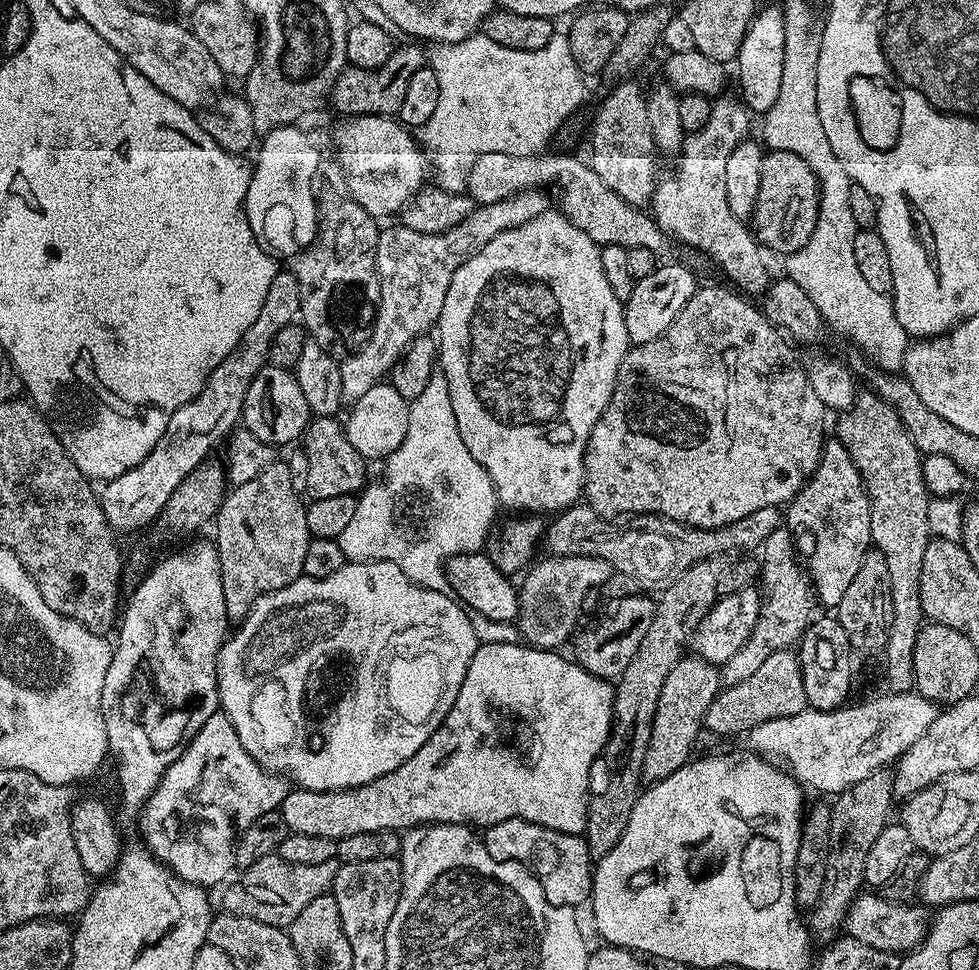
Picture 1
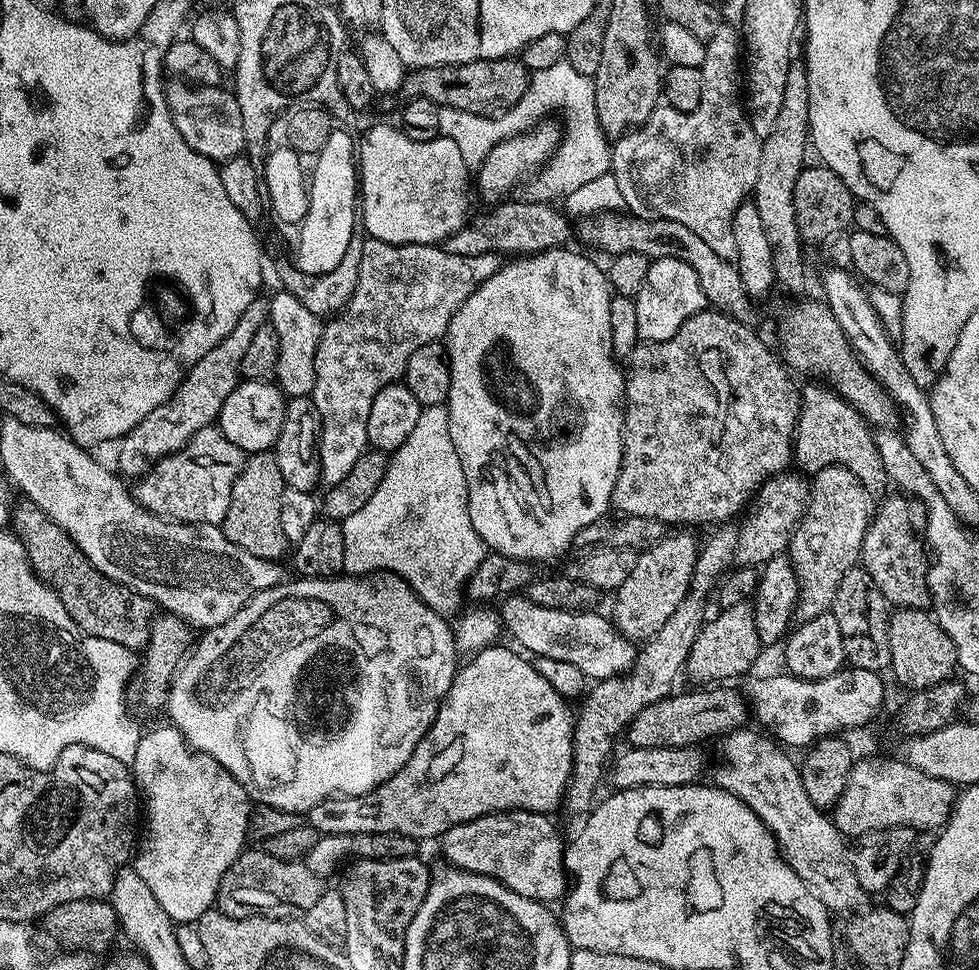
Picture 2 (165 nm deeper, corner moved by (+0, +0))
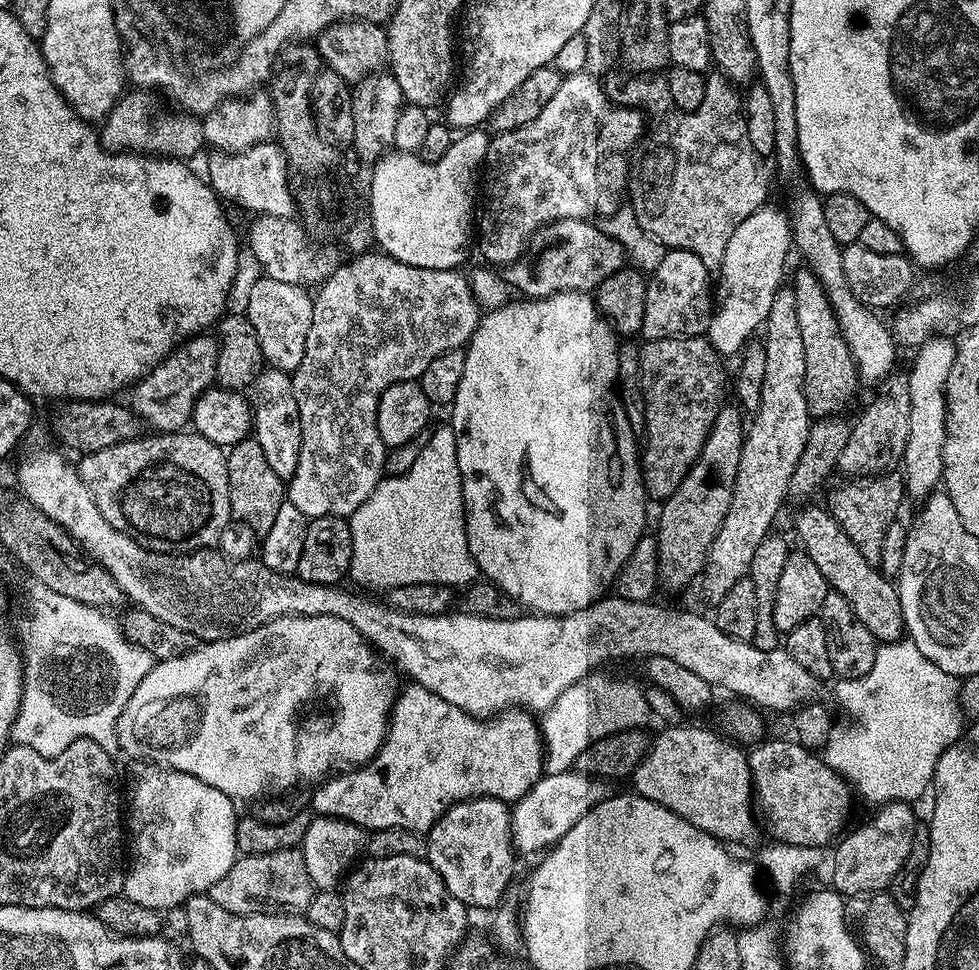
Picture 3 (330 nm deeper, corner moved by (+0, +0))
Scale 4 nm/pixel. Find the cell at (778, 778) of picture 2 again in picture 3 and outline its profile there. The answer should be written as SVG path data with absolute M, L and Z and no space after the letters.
M668 726L660 737L651 741L648 753L641 758L639 764L636 765L631 777L630 783L633 784L635 795L650 798L650 802L658 802L662 806L666 806L674 814L678 814L682 818L689 820L694 826L698 826L704 832L709 832L711 836L715 836L721 842L729 842L733 840L736 844L752 844L756 840L756 824L758 828L758 820L754 815L754 800L752 791L752 772L748 768L748 758L745 749L739 743L733 742L731 739L719 736L716 732L711 732L708 728L678 728L680 726Z

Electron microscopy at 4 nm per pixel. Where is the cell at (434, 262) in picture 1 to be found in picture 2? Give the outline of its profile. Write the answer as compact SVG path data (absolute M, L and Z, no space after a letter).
M371 238L364 240L361 265L358 266L357 285L354 286L352 297L349 298L348 304L343 309L323 325L320 341L318 342L318 354L314 358L314 374L316 377L314 378L314 390L310 399L316 408L316 415L320 417L318 459L320 462L320 480L323 483L326 482L325 485L331 486L342 482L342 478L346 478L346 474L350 474L350 466L354 466L354 462L358 462L361 454L369 451L367 422L370 419L371 406L374 405L374 398L378 392L387 384L399 381L403 377L406 362L410 358L410 354L414 354L414 350L418 350L418 346L426 346L426 342L434 342L435 340L443 341L447 337L450 318L460 309L462 302L466 302L466 298L470 298L470 294L477 286L500 269L501 263L501 257L496 252L486 252L477 256L459 256L458 254L450 254L442 246L434 244L387 244L381 240Z

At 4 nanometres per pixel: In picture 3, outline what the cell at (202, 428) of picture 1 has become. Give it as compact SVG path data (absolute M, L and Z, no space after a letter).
M201 334L176 345L158 367L136 381L131 389L130 407L149 429L157 433L179 432L192 419L196 399L216 384L216 367L220 361L217 337Z

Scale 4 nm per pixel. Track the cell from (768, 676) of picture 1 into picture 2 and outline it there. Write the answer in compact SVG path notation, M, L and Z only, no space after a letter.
M704 686L696 691L700 692L677 691L646 706L629 721L627 743L634 748L690 748L699 745L699 740L721 737L749 723L750 707L744 692L732 686Z

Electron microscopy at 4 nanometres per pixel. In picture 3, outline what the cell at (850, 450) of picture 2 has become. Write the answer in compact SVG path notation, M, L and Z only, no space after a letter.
M800 266L790 284L796 293L798 327L802 334L802 346L806 349L804 393L808 411L816 418L843 413L843 408L851 402L852 395L856 392L858 377L850 346L840 333L836 311L832 309L822 282L808 267Z

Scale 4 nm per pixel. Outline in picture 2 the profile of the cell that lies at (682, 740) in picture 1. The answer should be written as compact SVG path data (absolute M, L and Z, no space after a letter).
M745 602L738 606L720 608L717 616L707 621L694 638L693 648L689 652L686 676L697 680L697 685L708 686L713 682L732 682L735 676L743 677L751 673L760 656L762 645L758 626L756 625L756 609Z

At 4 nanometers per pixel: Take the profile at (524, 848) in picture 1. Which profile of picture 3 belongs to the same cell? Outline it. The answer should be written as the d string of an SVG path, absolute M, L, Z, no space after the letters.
M474 796L452 804L426 833L428 863L438 870L446 890L472 910L492 910L504 900L513 883L512 856L512 813L509 805L498 798Z

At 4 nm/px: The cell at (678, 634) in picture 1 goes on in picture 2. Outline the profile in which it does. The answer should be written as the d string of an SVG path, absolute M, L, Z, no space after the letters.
M785 470L779 476L768 477L760 485L754 503L747 509L748 517L738 524L735 554L737 565L763 566L766 562L770 562L770 558L787 553L788 543L792 541L792 532L804 517L810 495L809 481L803 475L791 476L790 473L791 471Z

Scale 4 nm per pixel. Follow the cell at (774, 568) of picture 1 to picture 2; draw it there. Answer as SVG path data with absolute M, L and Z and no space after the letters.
M826 466L811 477L808 508L792 532L786 553L792 559L800 583L800 601L796 603L795 614L797 621L818 618L818 614L831 609L842 578L851 568L857 567L860 547L874 508L872 500L862 482L842 466Z

